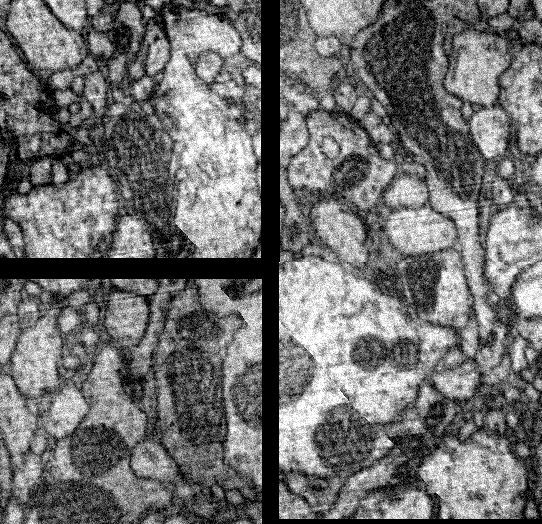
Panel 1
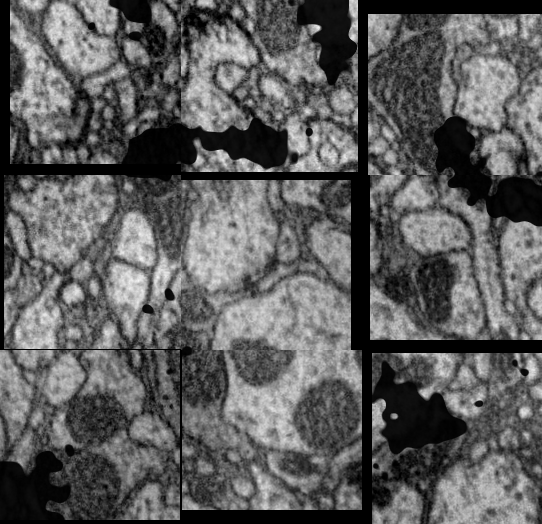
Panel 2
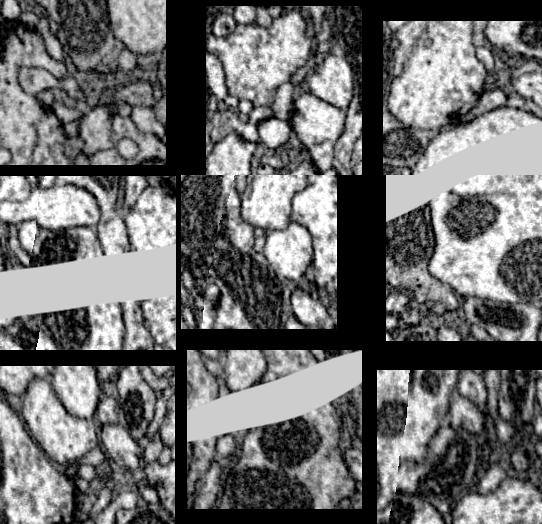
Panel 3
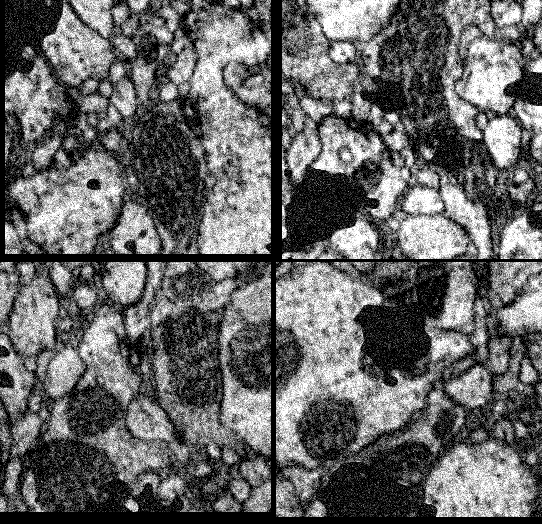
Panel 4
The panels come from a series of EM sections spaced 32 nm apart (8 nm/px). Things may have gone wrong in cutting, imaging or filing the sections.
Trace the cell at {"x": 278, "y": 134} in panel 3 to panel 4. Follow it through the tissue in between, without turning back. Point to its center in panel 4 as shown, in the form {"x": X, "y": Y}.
{"x": 65, "y": 280}

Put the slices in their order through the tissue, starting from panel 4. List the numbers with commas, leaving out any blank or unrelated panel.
4, 1, 2, 3

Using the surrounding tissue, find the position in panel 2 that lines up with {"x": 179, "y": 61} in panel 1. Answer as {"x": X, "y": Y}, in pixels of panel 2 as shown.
{"x": 198, "y": 73}

